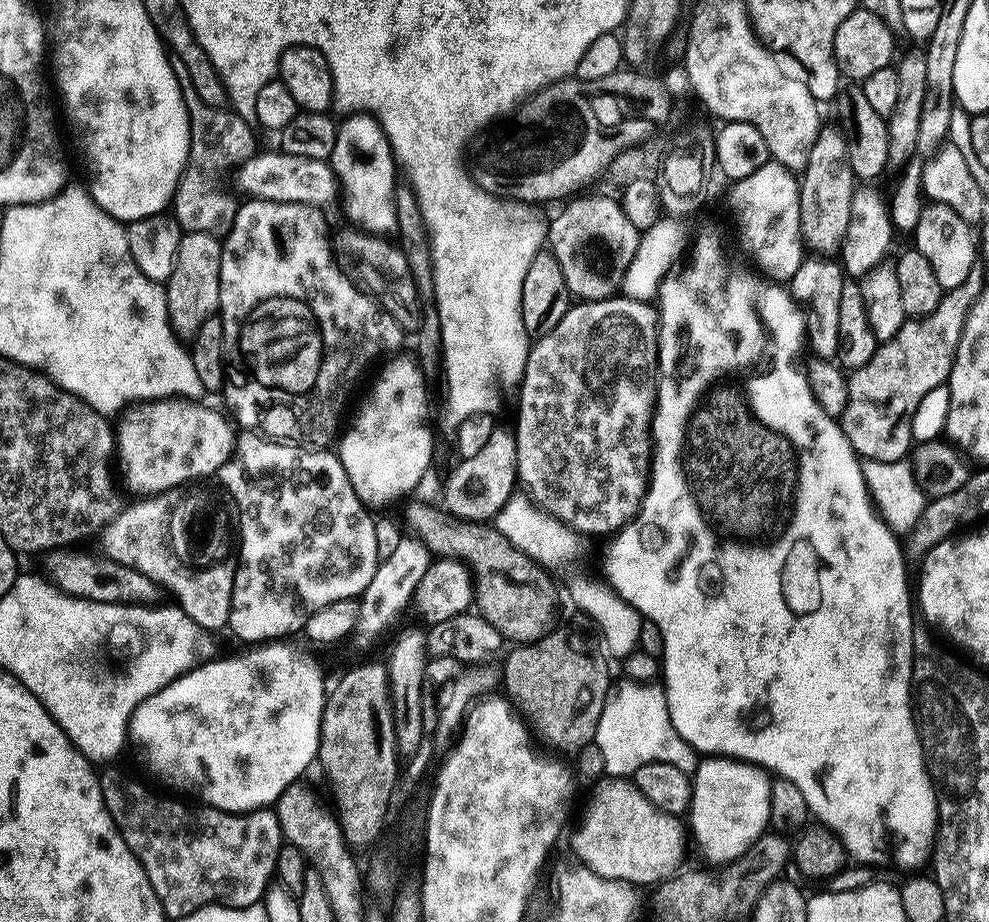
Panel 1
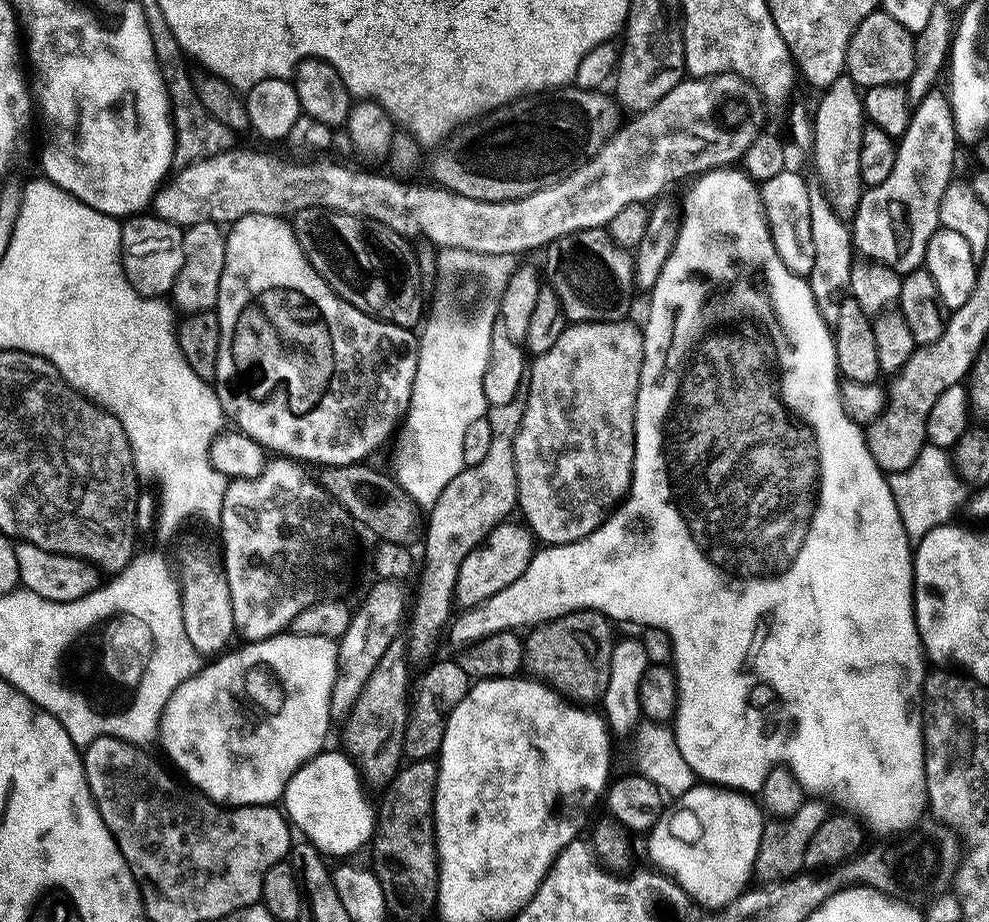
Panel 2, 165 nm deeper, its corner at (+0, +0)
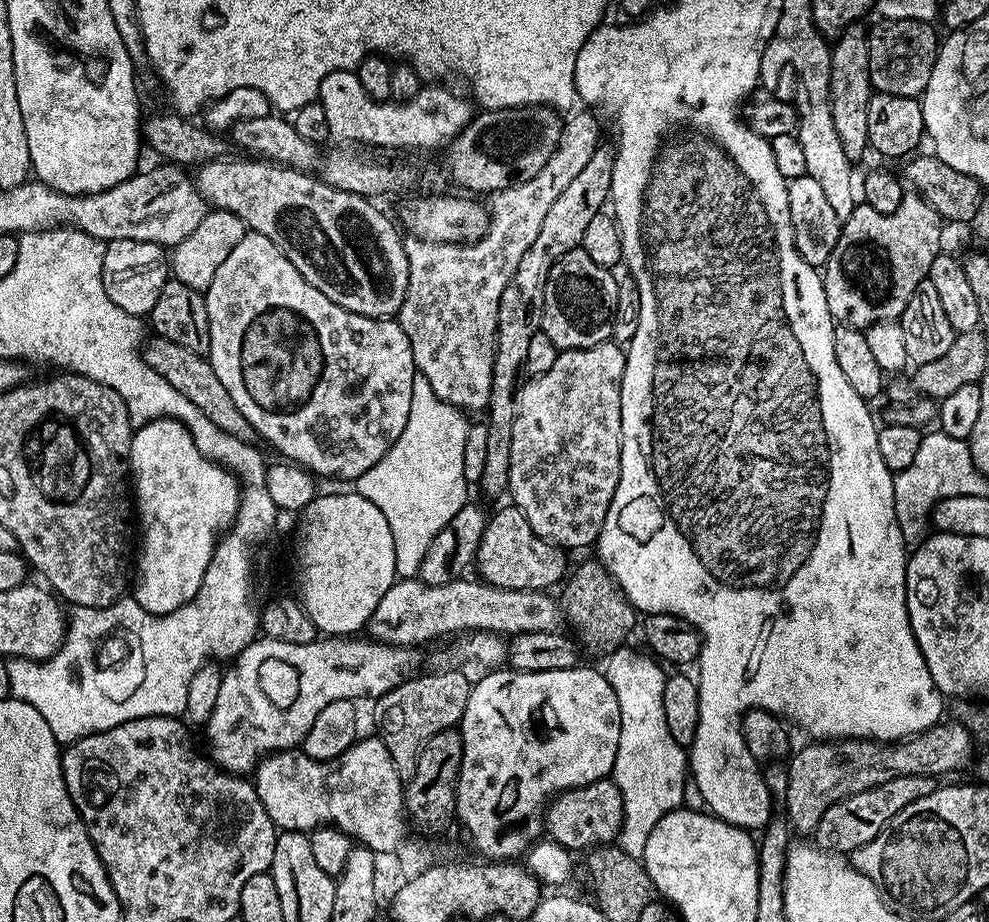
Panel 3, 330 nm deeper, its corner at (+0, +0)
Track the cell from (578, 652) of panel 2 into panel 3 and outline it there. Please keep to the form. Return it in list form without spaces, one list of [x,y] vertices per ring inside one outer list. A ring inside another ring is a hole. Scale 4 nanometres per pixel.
[[[599,559],[584,560],[577,568],[575,565],[563,588],[564,593],[559,593],[558,599],[564,609],[564,619],[570,628],[572,624],[573,630],[576,631],[575,639],[581,645],[584,643],[586,647],[593,648],[596,652],[607,653],[609,650],[621,647],[625,643],[628,631],[635,624],[637,627],[636,609],[624,599],[620,585],[608,575]]]

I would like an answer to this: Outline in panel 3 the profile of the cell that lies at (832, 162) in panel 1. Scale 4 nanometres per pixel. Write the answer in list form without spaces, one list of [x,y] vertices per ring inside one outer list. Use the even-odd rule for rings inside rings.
[[[863,23],[851,24],[842,34],[835,37],[831,45],[832,61],[830,62],[830,106],[834,118],[834,130],[842,142],[842,150],[846,150],[846,158],[858,162],[864,156],[864,148],[869,147],[866,130],[866,110],[870,106],[870,98],[874,89],[870,82],[870,42],[869,29]]]

